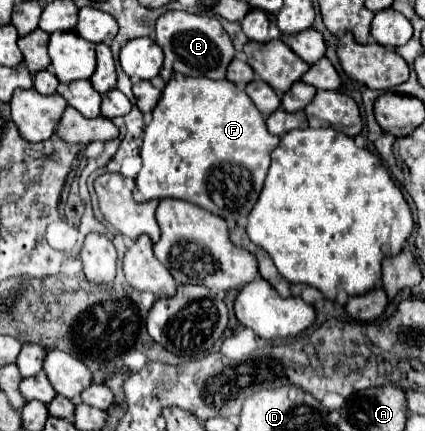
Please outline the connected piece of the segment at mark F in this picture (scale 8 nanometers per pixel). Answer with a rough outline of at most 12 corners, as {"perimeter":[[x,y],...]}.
{"perimeter":[[173,74],[133,198],[235,224],[279,138],[239,86]]}

